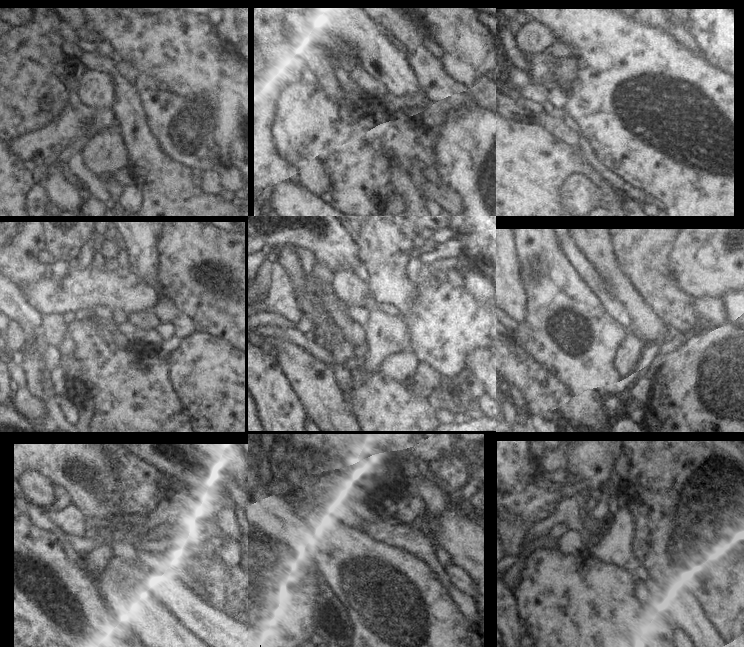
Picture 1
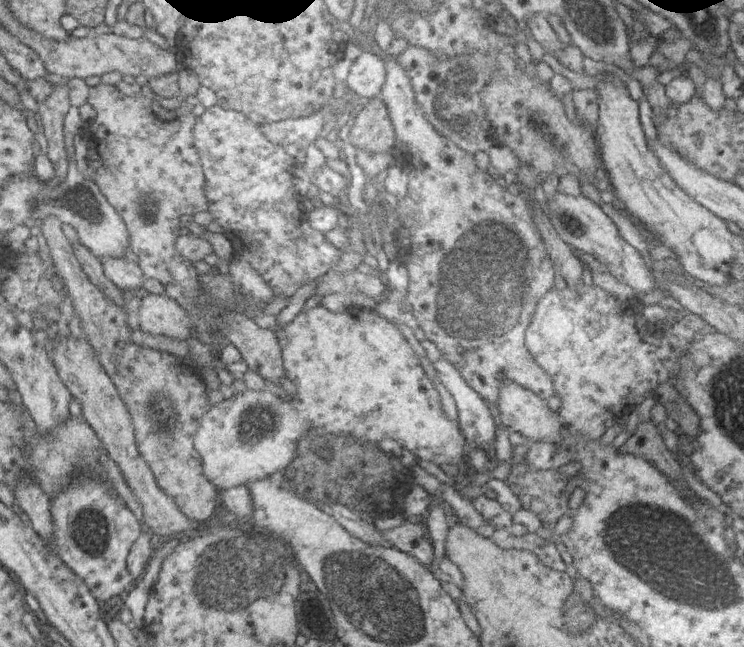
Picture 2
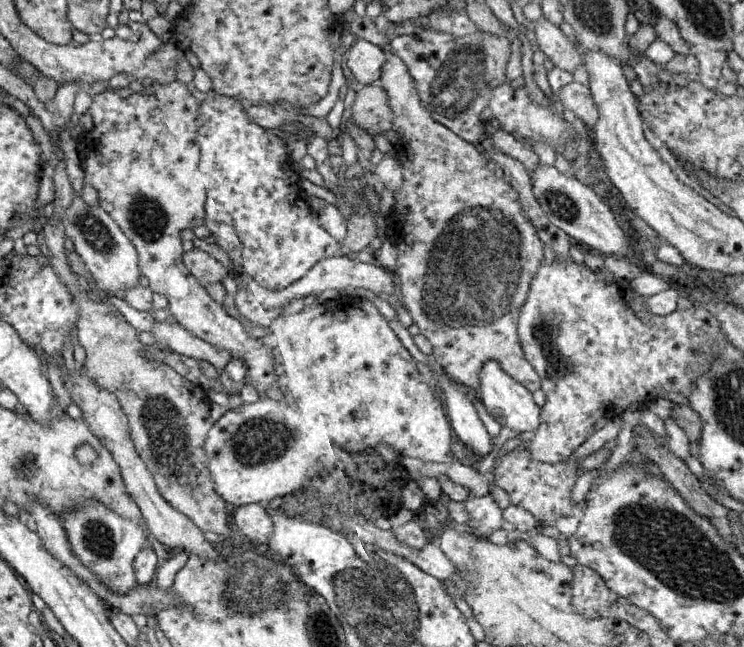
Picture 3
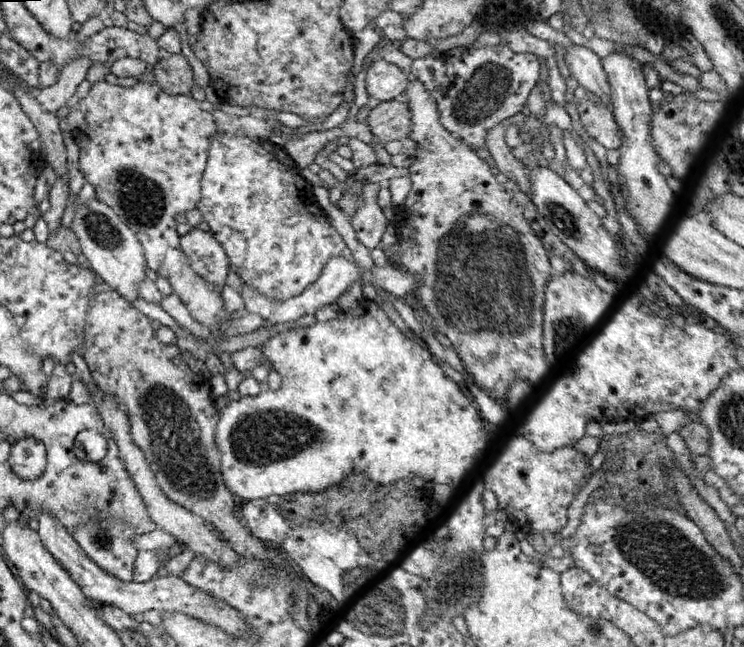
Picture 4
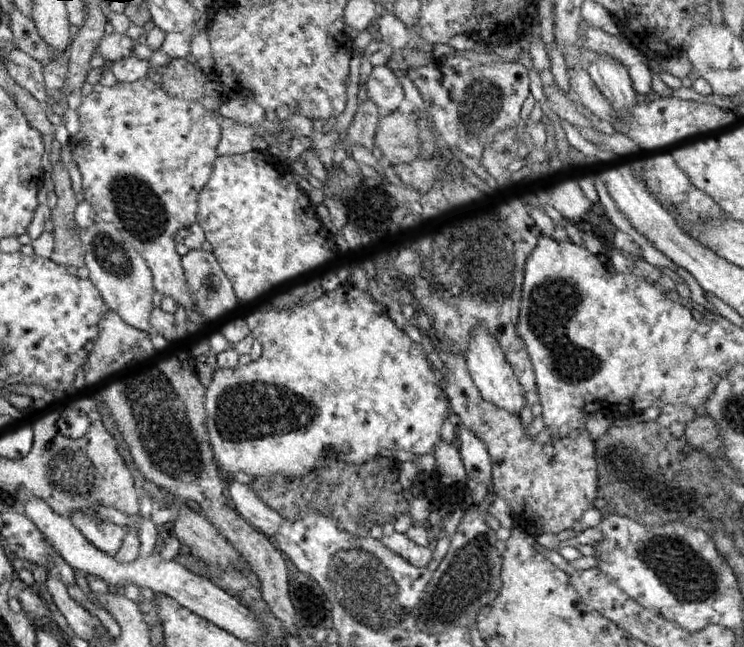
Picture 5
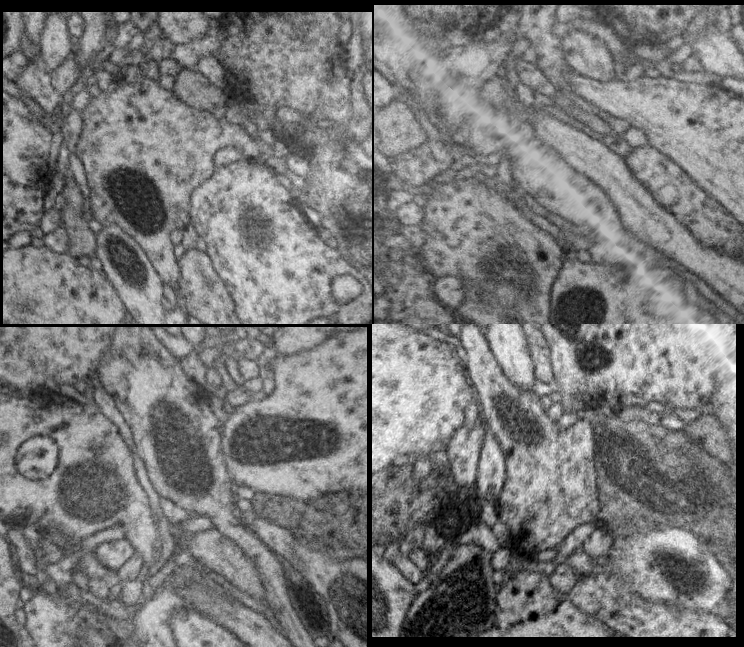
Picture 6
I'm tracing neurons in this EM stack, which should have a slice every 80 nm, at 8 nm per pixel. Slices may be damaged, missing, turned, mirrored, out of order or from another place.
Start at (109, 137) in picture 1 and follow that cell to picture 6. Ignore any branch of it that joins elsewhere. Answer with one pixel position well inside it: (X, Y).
(396, 125)

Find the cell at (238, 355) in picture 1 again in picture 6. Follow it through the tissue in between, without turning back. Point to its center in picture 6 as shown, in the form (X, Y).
(253, 234)

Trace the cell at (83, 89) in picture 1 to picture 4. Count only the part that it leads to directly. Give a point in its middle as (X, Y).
(386, 82)

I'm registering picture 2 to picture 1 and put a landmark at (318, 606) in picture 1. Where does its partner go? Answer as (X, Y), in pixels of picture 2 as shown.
(305, 607)

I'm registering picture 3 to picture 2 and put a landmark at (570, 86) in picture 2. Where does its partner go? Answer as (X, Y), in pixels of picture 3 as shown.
(565, 80)

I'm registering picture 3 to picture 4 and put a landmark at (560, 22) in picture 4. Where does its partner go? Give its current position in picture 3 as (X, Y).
(538, 5)

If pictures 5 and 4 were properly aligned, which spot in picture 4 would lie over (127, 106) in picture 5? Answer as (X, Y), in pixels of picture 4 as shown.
(126, 98)

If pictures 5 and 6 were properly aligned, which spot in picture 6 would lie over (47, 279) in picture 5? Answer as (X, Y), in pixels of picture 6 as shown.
(63, 274)

